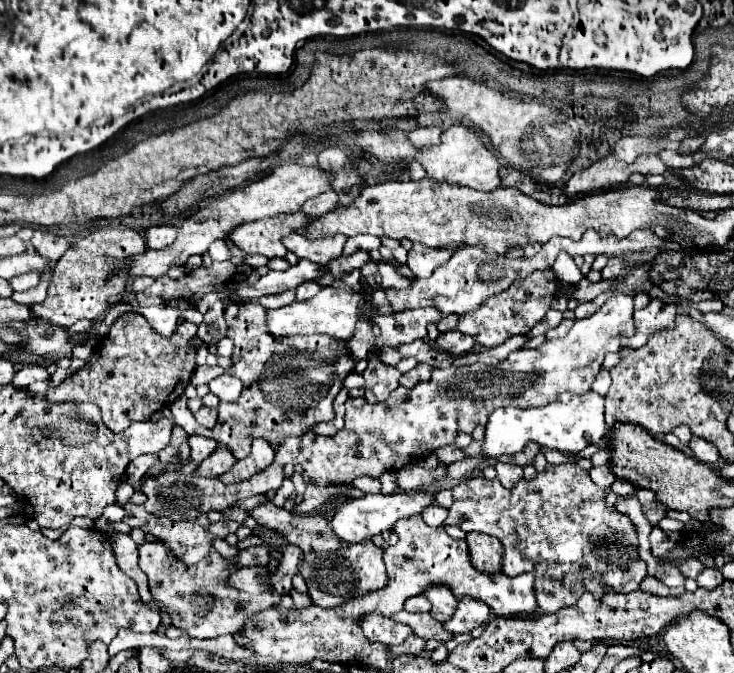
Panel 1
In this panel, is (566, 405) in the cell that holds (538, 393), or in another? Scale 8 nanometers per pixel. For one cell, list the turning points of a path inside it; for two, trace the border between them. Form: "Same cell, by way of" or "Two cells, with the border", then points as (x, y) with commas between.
Two cells, with the border (492, 413), (497, 408), (507, 406), (522, 409), (546, 406), (551, 402), (557, 401), (562, 393), (581, 395), (593, 390)

